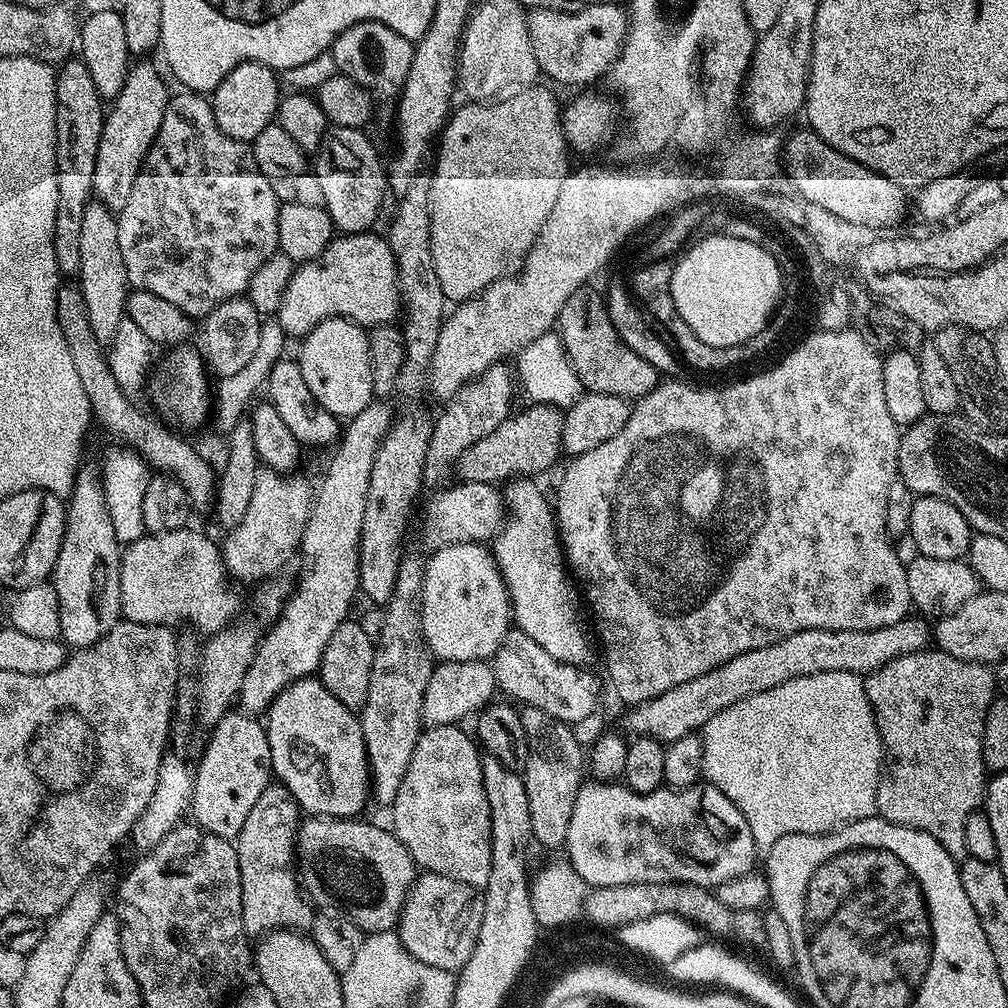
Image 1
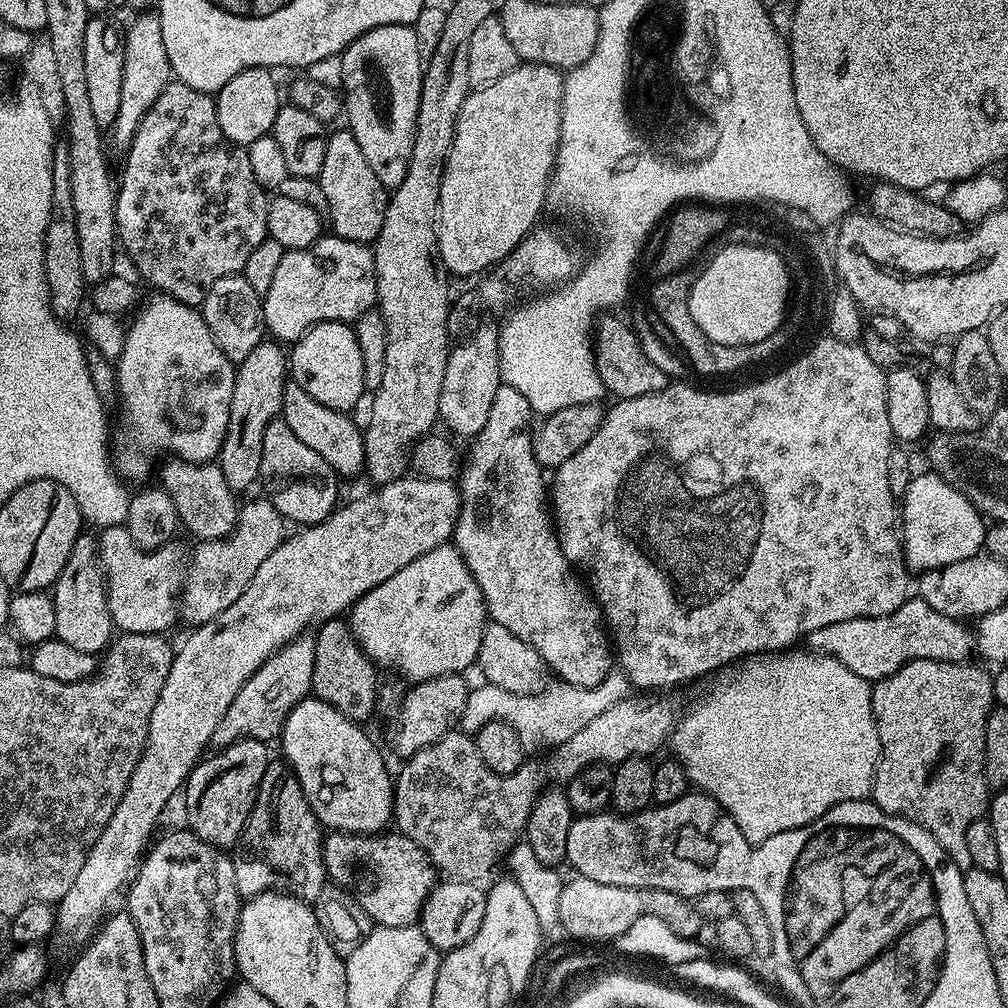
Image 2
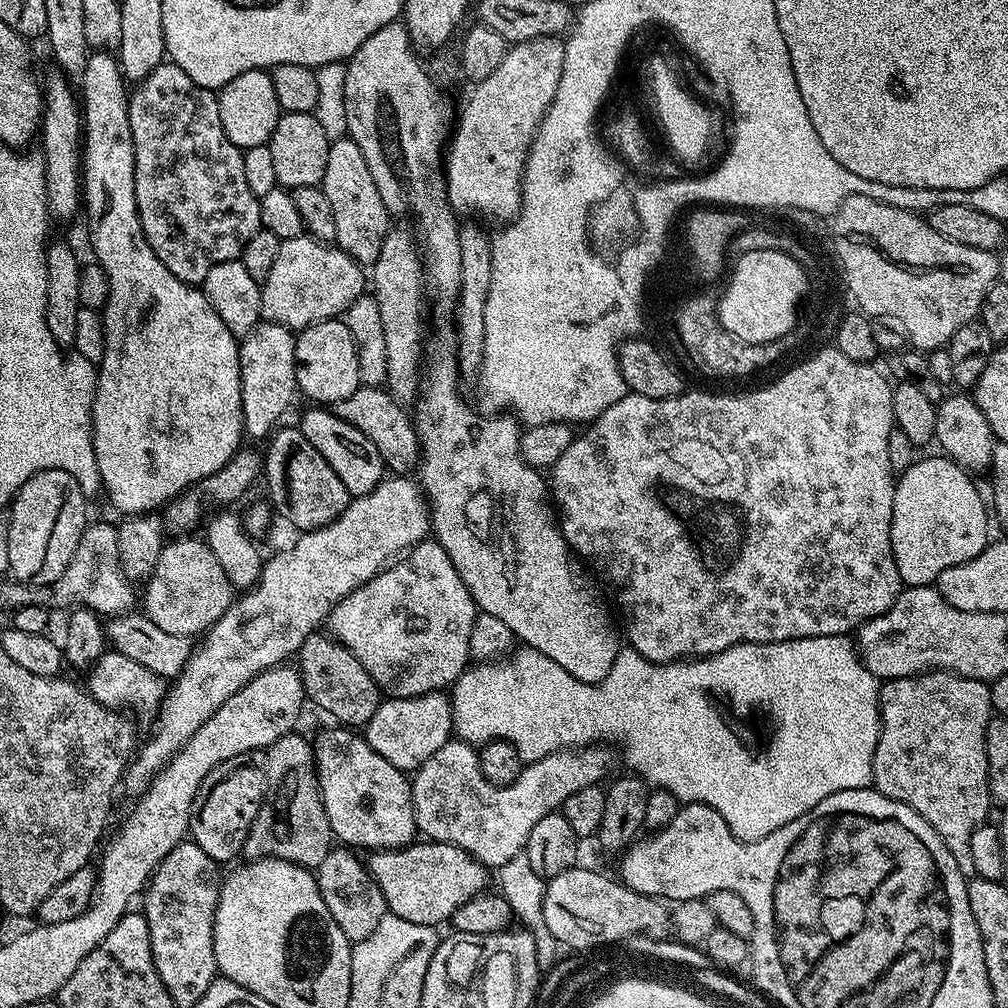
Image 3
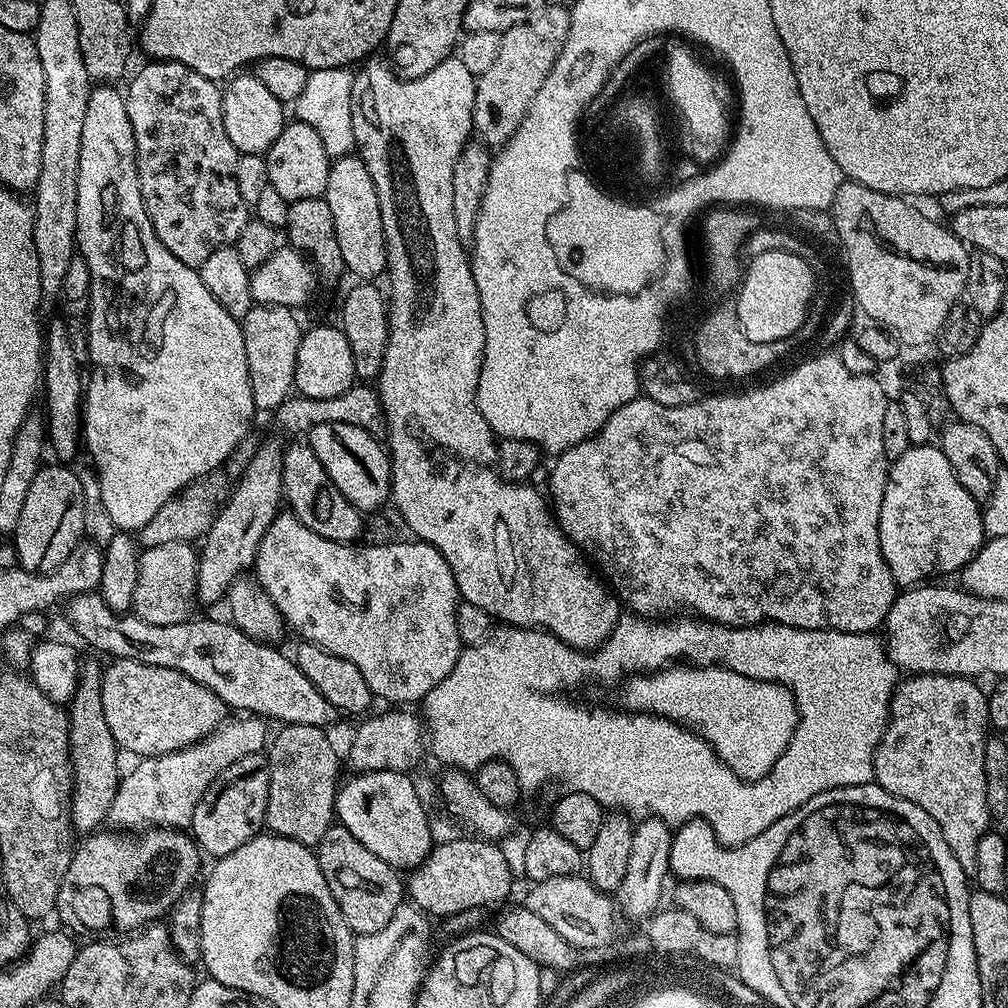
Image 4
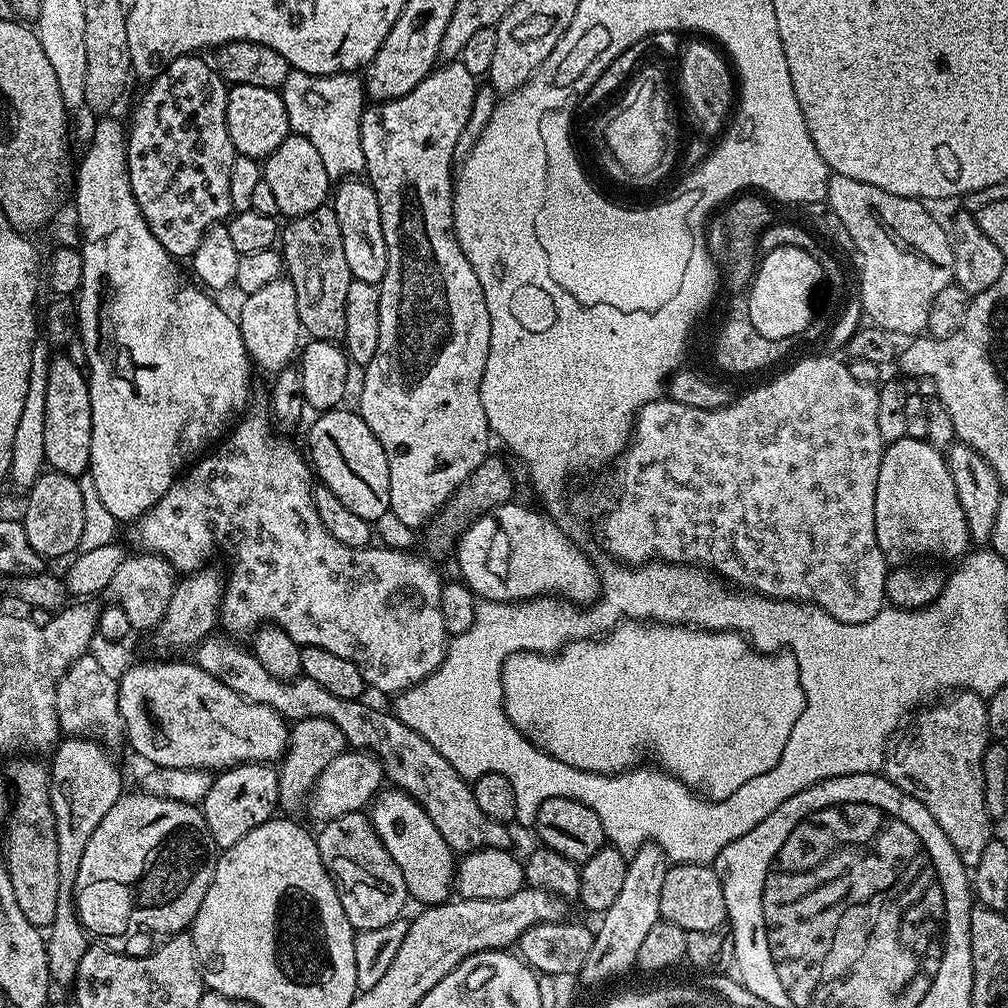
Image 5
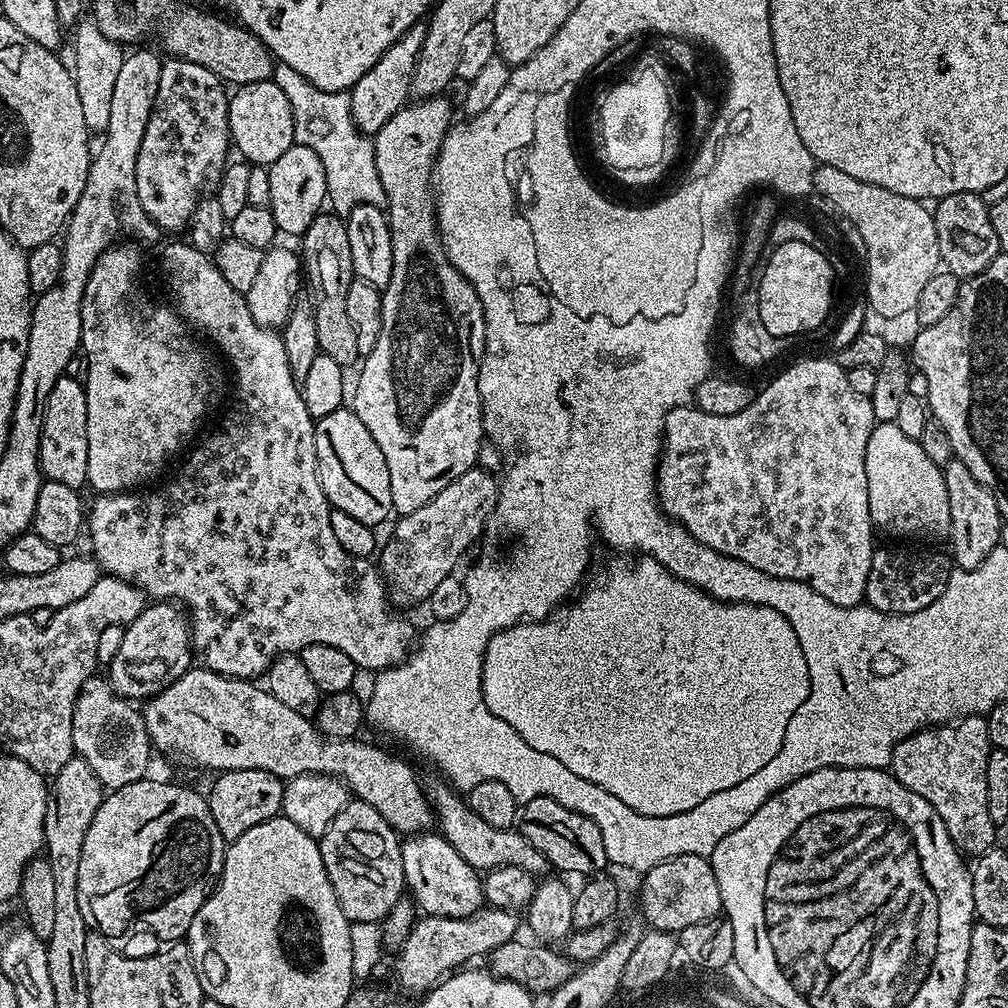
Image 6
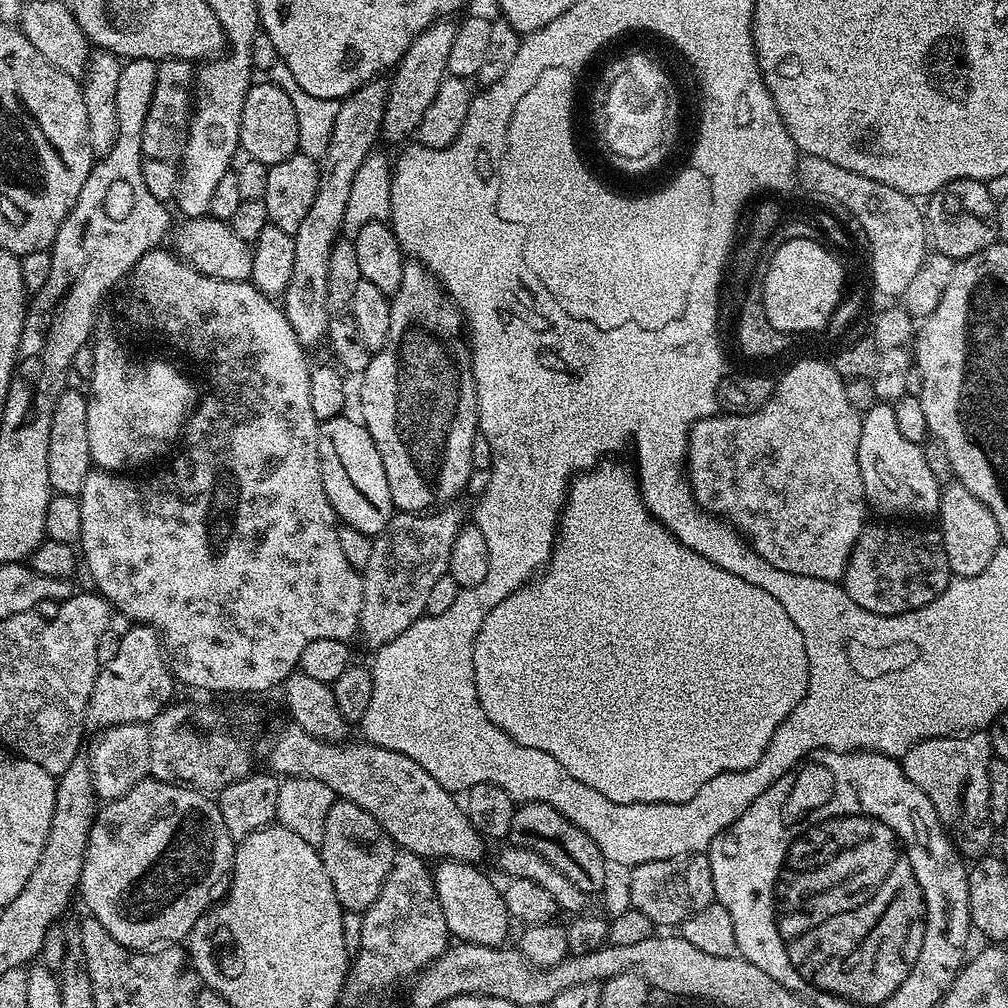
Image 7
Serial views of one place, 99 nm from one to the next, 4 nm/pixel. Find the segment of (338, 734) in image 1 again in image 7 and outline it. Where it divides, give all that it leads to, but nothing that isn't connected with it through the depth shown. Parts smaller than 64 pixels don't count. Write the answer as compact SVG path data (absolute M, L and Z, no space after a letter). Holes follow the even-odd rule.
M440 860L431 873L436 897L442 906L442 918L446 918L449 933L457 941L499 948L508 936L510 917L506 910L504 893L492 885L492 880L475 864L463 864L460 860Z

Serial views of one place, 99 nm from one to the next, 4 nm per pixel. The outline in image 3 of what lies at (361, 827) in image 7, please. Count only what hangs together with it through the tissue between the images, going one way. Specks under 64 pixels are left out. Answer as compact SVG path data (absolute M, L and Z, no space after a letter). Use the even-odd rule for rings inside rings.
M348 846L333 847L314 872L322 902L326 902L326 910L330 910L334 922L342 926L342 934L346 934L346 938L353 942L370 938L370 934L374 934L374 929L378 927L378 922L382 922L388 912L388 903L384 901L382 890L372 883L365 861L359 860L355 854L357 855Z

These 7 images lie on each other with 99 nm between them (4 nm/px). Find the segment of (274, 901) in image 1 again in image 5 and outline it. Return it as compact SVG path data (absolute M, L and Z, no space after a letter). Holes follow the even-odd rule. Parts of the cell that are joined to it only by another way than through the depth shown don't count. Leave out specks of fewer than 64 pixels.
M306 718L305 720L297 720L291 725L288 743L288 750L278 764L279 807L285 808L288 811L285 813L288 814L296 814L292 812L303 813L308 802L308 795L311 794L313 786L318 782L322 770L326 770L326 766L330 766L330 762L334 762L334 758L338 758L338 754L346 751L346 741L342 730L338 730L338 726L334 722L330 722L327 718Z

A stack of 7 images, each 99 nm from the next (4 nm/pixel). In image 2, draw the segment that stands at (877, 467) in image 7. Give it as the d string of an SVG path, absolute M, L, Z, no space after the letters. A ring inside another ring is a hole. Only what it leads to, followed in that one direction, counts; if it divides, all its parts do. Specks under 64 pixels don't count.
M931 470L913 475L906 494L902 497L902 543L904 545L904 560L913 573L923 574L935 568L945 568L954 562L962 562L971 556L981 555L984 548L984 533L986 531L985 517L972 505L970 498L962 494L950 482L937 476Z

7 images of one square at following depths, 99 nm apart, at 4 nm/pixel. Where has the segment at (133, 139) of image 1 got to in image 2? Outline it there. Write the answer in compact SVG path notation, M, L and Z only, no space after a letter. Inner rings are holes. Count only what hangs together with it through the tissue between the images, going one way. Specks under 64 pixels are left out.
M144 10L128 32L123 33L124 61L122 62L122 86L118 89L116 101L118 102L118 118L110 125L112 140L120 147L127 149L131 144L142 118L146 118L146 110L158 102L158 94L166 90L168 84L173 83L174 77L170 58L166 54L166 42L162 39L162 22L159 15L152 10Z

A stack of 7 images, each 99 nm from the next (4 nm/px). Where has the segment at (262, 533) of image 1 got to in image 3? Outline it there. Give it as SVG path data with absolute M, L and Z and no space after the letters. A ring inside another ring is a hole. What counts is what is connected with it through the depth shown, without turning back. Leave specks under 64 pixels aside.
M172 539L165 543L156 569L148 577L144 592L142 590L142 612L150 618L150 622L154 622L154 626L166 630L166 634L196 638L222 618L232 604L234 589L226 578L226 570L222 570L207 542L203 539Z

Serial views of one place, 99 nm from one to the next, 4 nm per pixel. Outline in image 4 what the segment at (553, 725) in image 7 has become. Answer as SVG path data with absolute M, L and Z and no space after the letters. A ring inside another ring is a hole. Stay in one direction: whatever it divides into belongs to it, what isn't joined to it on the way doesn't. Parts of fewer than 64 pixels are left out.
M676 662L654 672L633 675L629 679L632 681L624 688L623 707L635 713L646 712L661 716L692 729L699 739L711 744L712 751L725 768L744 780L761 780L772 769L774 762L778 762L790 742L792 731L796 729L800 715L796 709L796 700L792 696L792 688L782 684L768 684L766 688L763 680L738 674L715 662L705 665L705 668L691 668L688 662Z

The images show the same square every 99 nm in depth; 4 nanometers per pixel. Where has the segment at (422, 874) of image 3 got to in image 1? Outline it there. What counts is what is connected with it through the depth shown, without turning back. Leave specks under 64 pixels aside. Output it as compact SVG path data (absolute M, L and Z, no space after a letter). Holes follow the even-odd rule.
M312 816L301 823L296 833L295 863L298 865L298 879L301 889L310 897L313 905L319 906L324 892L336 904L345 908L347 919L353 920L366 934L393 931L400 923L400 912L412 889L412 882L418 869L412 863L412 856L402 846L396 833L387 827L367 824L364 818L341 818L339 816Z

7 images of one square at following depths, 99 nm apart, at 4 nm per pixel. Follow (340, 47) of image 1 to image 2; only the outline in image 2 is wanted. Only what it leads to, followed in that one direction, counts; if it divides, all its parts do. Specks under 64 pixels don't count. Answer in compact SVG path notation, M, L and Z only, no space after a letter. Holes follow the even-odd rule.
M387 24L362 34L340 53L342 62L342 112L348 116L347 131L362 146L362 155L370 170L378 174L378 182L386 189L394 189L406 178L406 166L410 162L410 150L416 137L416 119L422 94L425 61L420 60L420 36L410 24Z

